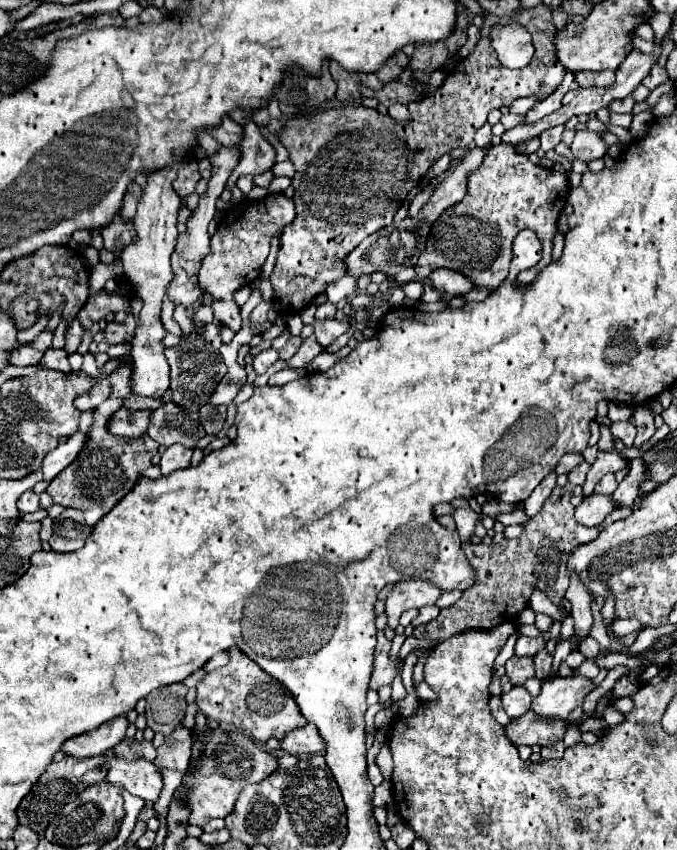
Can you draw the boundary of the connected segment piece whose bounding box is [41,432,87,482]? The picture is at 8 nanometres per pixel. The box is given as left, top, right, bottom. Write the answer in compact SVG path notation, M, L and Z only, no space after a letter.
M75 432L73 436L69 436L69 440L65 444L59 444L55 450L51 450L45 460L43 460L43 466L41 466L41 472L43 472L43 480L45 482L51 482L61 470L65 470L71 460L75 460L75 456L79 454L79 450L83 448L87 440L87 434L81 434L81 432Z

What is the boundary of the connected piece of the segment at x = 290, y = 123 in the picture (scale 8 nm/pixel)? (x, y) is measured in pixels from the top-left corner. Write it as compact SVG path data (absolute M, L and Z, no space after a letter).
M539 4L535 8L519 8L515 12L515 22L523 24L529 34L533 36L533 46L535 46L535 56L533 62L521 70L511 70L503 68L497 60L495 50L491 48L491 38L489 30L493 24L505 22L505 18L499 18L495 14L487 14L483 18L483 28L481 28L481 40L477 42L475 50L467 56L467 70L455 70L451 72L441 88L437 88L433 94L419 102L411 102L409 122L399 122L391 118L389 114L379 114L375 108L365 108L361 104L341 104L339 108L327 108L319 110L307 116L289 116L285 126L275 132L279 142L289 150L291 162L295 164L295 176L293 176L293 188L295 188L295 208L297 208L297 218L293 224L283 228L281 232L281 250L277 256L277 264L271 274L271 284L275 288L275 300L281 304L279 310L285 314L293 314L303 310L313 296L325 292L325 286L339 280L345 276L345 266L343 260L345 256L361 244L363 238L369 234L389 226L393 222L393 216L397 214L399 206L407 198L409 190L425 176L425 172L447 152L453 148L466 148L473 142L475 132L487 122L487 114L493 108L501 106L511 106L515 98L521 96L531 96L537 94L541 98L549 96L563 80L565 68L559 64L555 56L555 46L553 46L553 36L555 36L555 26L551 20L551 10L545 4Z

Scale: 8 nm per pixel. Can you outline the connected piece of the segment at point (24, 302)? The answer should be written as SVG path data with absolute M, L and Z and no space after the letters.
M25 296L15 300L15 304L13 304L15 326L19 326L19 330L33 326L35 324L35 312L37 312L37 308L39 308L39 304L35 304L35 300L27 300Z

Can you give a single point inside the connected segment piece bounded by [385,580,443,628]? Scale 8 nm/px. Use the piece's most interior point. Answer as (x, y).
(408, 594)

